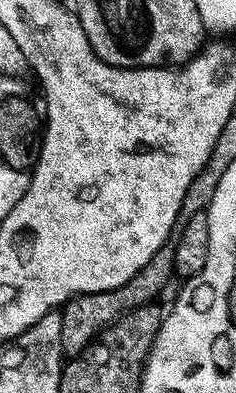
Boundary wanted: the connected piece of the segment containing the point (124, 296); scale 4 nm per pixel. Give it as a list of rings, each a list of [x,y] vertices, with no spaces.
[[[174,240],[166,241],[161,247],[161,251],[157,251],[157,255],[153,255],[153,259],[149,259],[149,263],[145,263],[145,267],[141,267],[141,271],[137,271],[137,275],[133,275],[133,279],[129,279],[129,283],[125,283],[113,291],[86,293],[62,306],[61,343],[64,354],[68,358],[75,357],[117,319],[121,319],[137,307],[152,304],[156,300],[155,296],[175,277],[174,254]]]

